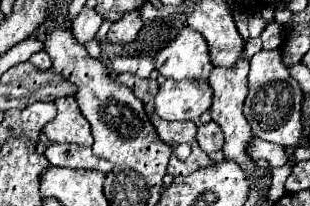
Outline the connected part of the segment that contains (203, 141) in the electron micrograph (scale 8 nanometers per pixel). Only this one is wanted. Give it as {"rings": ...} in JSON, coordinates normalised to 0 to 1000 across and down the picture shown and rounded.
{"rings":[[[677,587],[677,597],[645,597],[639,607],[639,655],[632,655],[645,714],[665,733],[665,743],[684,743],[684,733],[703,733],[716,723],[723,704],[723,665],[716,665],[716,636],[710,617],[697,607],[697,587]]]}

